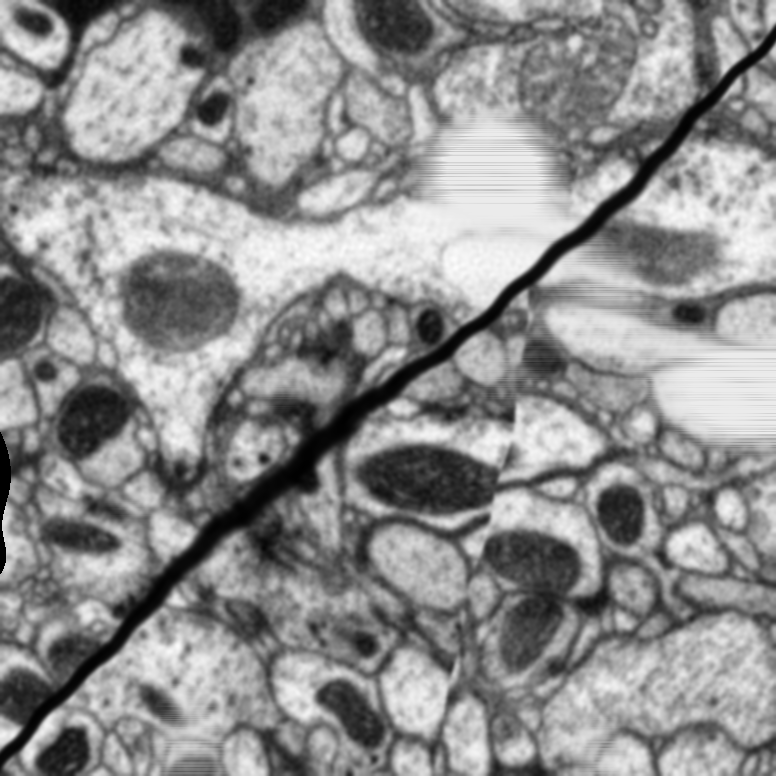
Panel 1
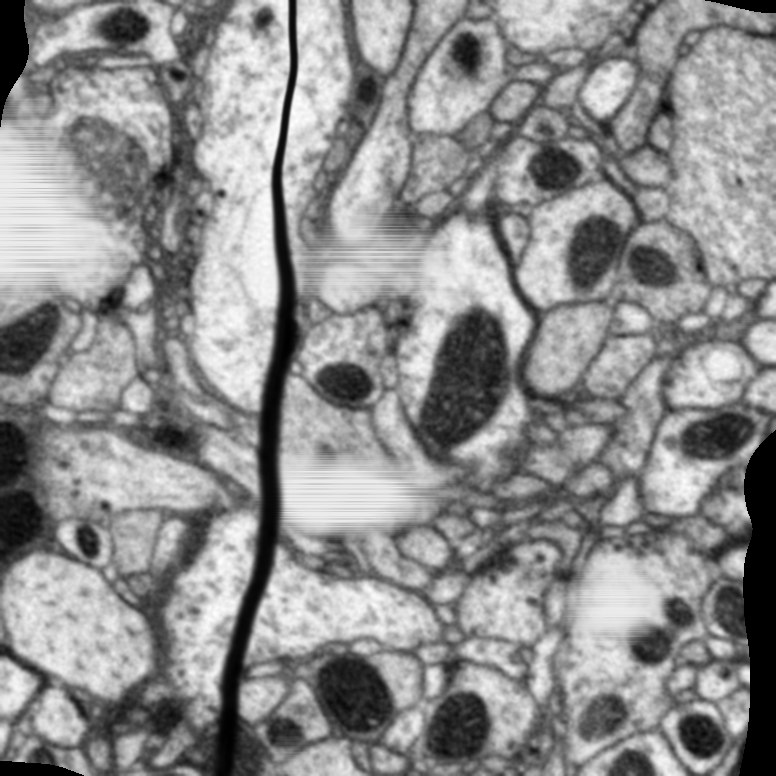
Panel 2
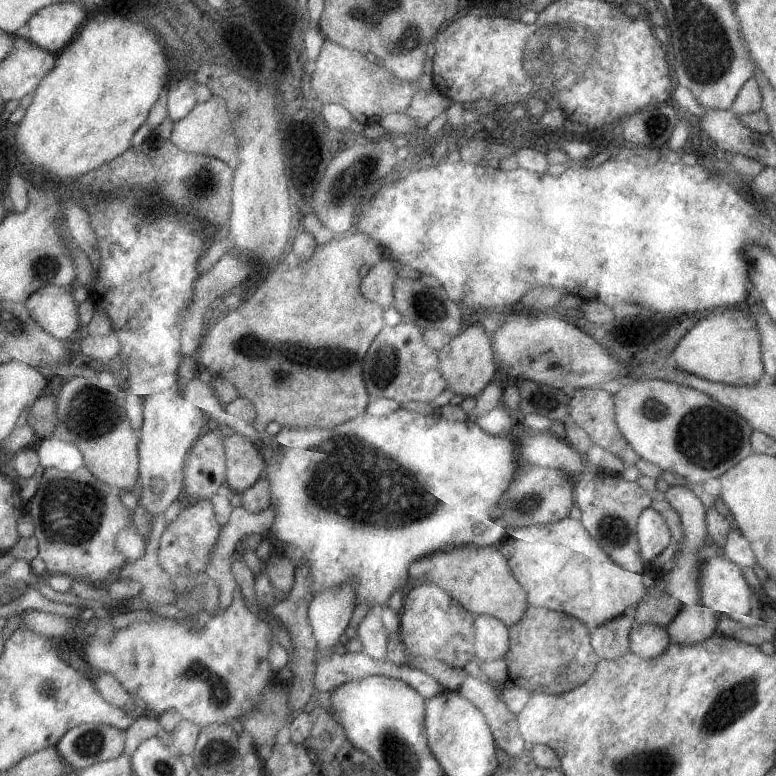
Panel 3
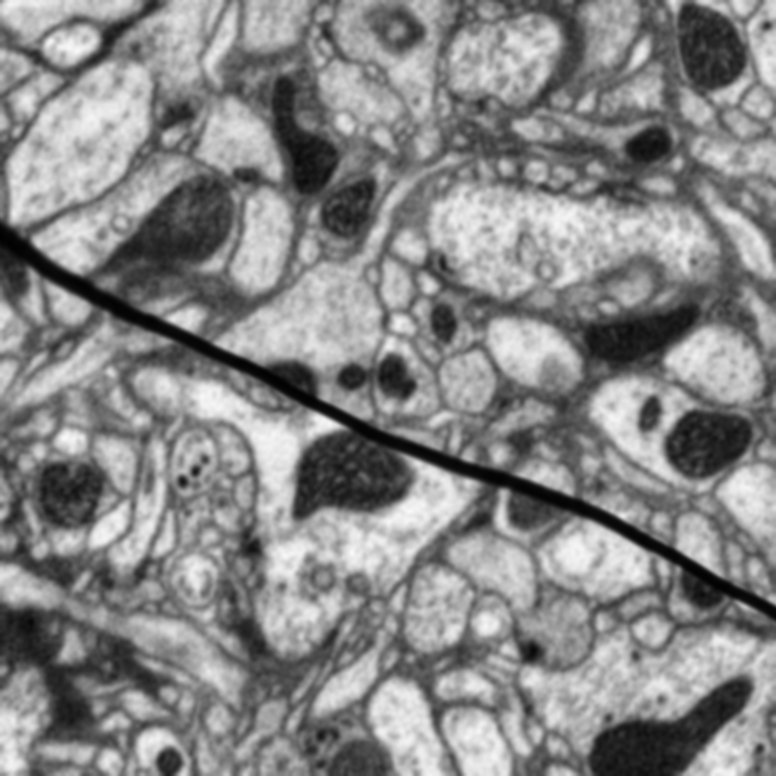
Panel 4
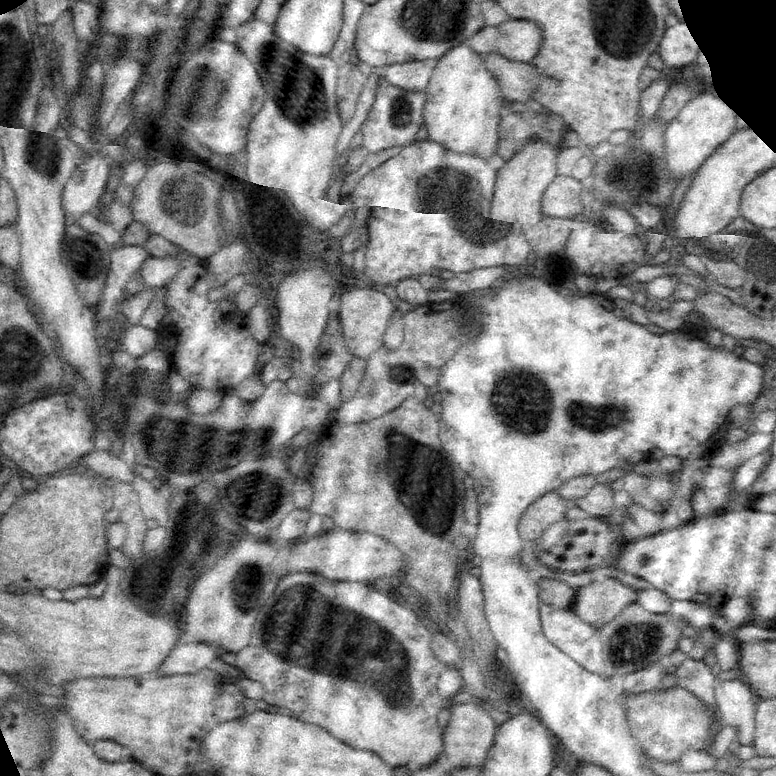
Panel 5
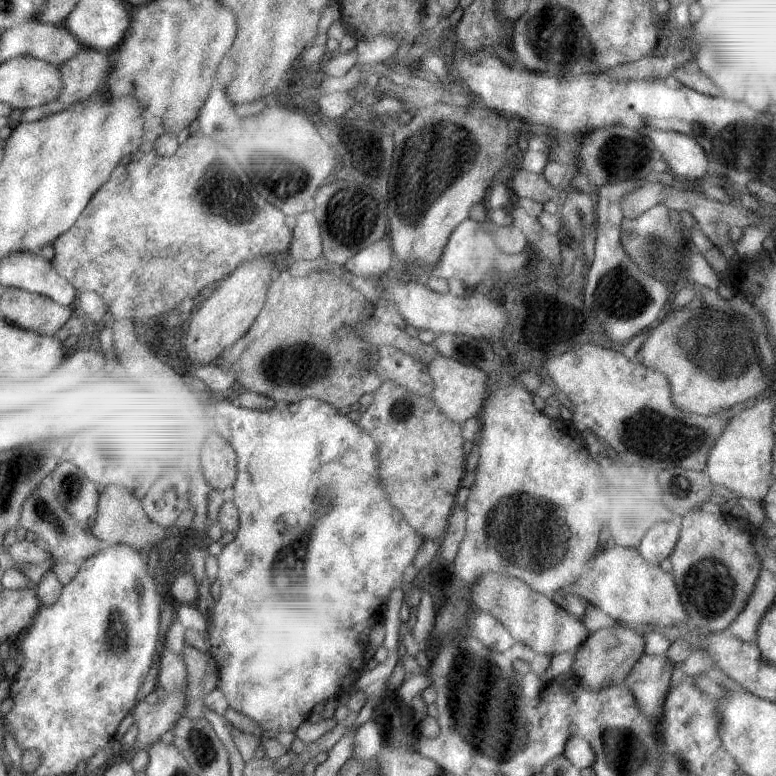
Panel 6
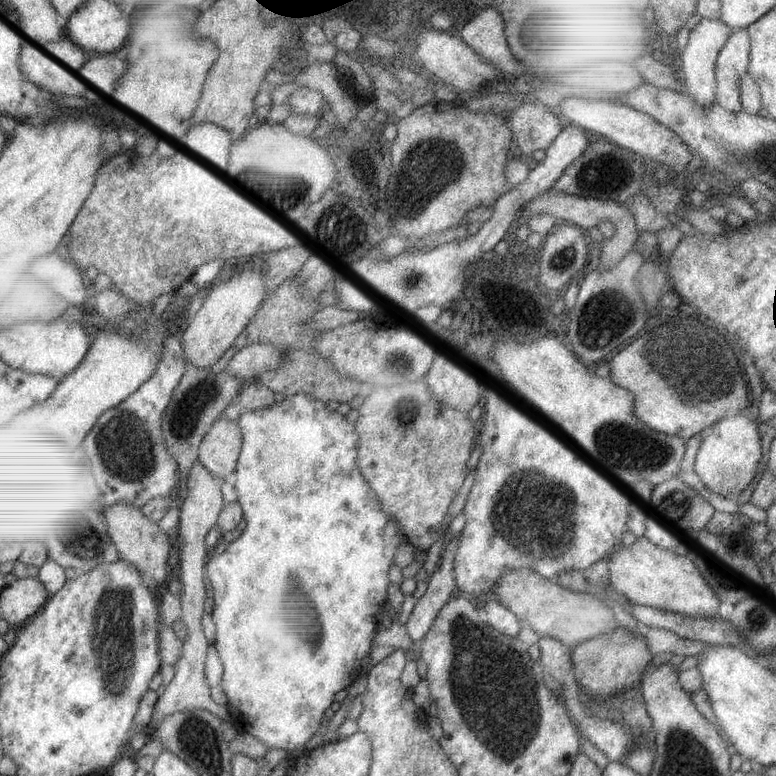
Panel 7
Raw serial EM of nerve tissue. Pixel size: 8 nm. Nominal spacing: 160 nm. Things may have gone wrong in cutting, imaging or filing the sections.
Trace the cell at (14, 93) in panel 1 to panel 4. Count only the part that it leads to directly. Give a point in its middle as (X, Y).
(24, 100)

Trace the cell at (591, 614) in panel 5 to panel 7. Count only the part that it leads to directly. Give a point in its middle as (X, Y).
(140, 543)

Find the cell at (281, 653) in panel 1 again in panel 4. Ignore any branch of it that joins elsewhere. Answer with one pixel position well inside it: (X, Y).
(395, 710)

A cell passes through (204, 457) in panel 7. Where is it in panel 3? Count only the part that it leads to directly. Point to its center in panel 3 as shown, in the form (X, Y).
(245, 464)

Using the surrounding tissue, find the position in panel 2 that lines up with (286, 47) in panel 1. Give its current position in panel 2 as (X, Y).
(27, 449)

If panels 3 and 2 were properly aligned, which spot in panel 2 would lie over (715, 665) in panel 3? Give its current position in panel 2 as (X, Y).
(692, 104)

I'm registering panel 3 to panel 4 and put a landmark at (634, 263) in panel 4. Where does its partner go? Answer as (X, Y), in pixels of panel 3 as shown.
(628, 252)

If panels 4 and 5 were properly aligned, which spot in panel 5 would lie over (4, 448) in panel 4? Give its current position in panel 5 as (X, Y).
(621, 722)

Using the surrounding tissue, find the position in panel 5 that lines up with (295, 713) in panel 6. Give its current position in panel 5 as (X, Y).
(739, 348)

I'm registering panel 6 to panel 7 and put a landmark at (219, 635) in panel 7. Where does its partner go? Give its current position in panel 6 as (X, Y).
(217, 638)

